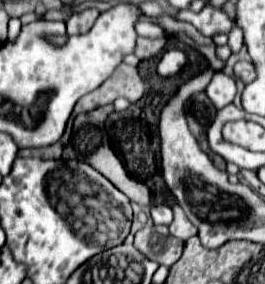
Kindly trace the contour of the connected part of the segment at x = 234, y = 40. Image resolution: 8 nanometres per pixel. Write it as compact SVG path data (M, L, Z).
M233 27L233 29L229 31L229 41L227 41L227 45L229 45L229 49L231 49L233 53L237 53L237 51L243 47L243 35L241 35L241 29L239 29L239 27Z

